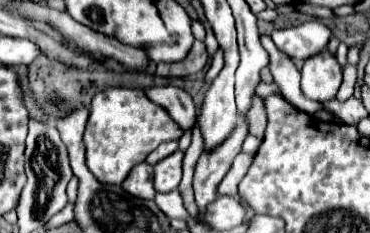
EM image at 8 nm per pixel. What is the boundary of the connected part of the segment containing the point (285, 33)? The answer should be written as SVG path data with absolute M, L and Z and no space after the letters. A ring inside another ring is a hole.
M311 19L297 27L275 29L271 37L273 43L291 59L309 59L325 51L329 39L333 37L333 31L319 19Z

